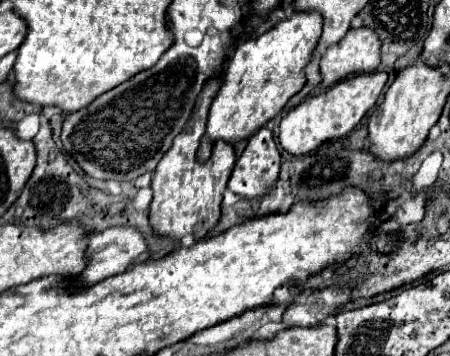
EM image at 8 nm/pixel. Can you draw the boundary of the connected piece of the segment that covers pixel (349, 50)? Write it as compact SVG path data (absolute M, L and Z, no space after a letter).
M360 26L350 28L348 34L334 44L332 48L326 48L326 52L320 58L320 72L322 72L322 88L330 88L338 80L362 74L362 72L376 72L380 64L380 38L374 30Z

